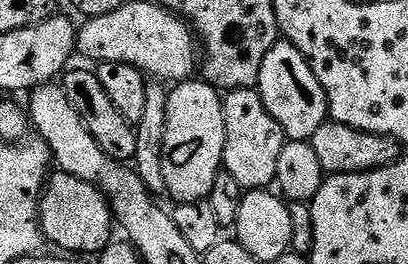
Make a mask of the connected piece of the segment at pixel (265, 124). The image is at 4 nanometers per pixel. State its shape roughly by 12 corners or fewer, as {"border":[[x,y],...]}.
{"border":[[259,88],[223,94],[223,172],[275,182],[286,138]]}

